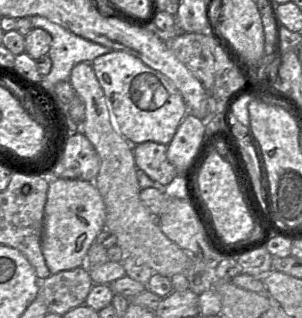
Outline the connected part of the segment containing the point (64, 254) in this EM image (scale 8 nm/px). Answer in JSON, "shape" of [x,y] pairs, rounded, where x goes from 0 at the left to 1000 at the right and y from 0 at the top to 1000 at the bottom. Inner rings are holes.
{"shape":[[[162,560],[139,714],[139,796],[169,862],[285,836],[295,780],[348,717],[351,657],[311,572]]]}

